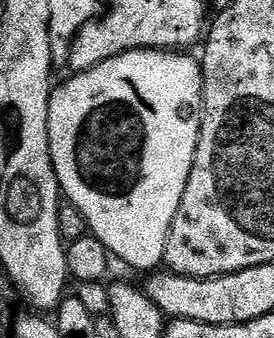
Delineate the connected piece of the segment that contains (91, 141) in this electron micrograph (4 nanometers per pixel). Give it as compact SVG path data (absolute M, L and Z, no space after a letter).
M131 50L89 70L73 73L73 78L66 79L61 86L59 83L53 89L52 98L48 102L50 156L63 197L81 213L92 237L107 248L113 259L121 258L126 265L133 266L136 270L144 270L143 272L155 271L163 263L170 224L174 220L174 212L178 212L178 204L182 204L182 192L186 192L186 180L190 176L196 145L200 139L200 119L204 108L204 72L201 63L197 59L195 62L190 55L188 52L170 50Z

